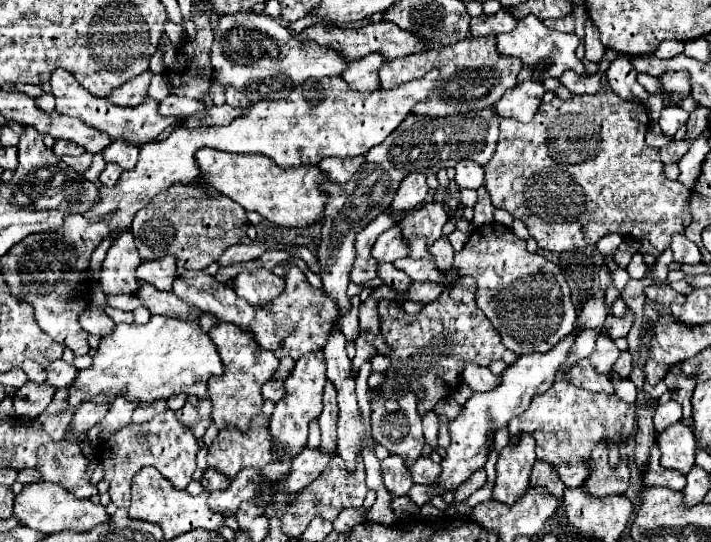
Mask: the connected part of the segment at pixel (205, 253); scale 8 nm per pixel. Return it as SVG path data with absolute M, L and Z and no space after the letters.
M175 185L165 193L159 193L135 215L131 233L135 237L141 261L155 261L171 253L177 259L177 277L181 277L181 273L187 269L197 271L209 267L227 247L237 245L239 239L247 235L247 217L239 203L219 193L211 193L207 189L199 197L181 197L181 185Z

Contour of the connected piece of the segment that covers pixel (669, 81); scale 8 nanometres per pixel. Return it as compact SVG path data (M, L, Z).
M675 71L675 73L665 73L661 77L663 87L671 95L671 103L675 105L679 99L689 95L689 73L687 71Z

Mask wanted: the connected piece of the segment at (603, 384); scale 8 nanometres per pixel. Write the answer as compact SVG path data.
M581 359L581 361L571 369L569 377L571 377L571 383L573 383L575 387L581 387L581 389L587 389L587 391L593 391L593 393L603 391L603 393L613 395L613 385L611 385L609 377L595 373L595 371L591 369L591 365L589 365L589 359Z

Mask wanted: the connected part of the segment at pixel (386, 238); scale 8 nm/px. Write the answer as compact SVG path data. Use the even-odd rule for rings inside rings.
M393 225L377 237L373 255L377 261L395 261L401 257L409 257L409 245L407 241L403 241L403 231L399 229L399 225Z

